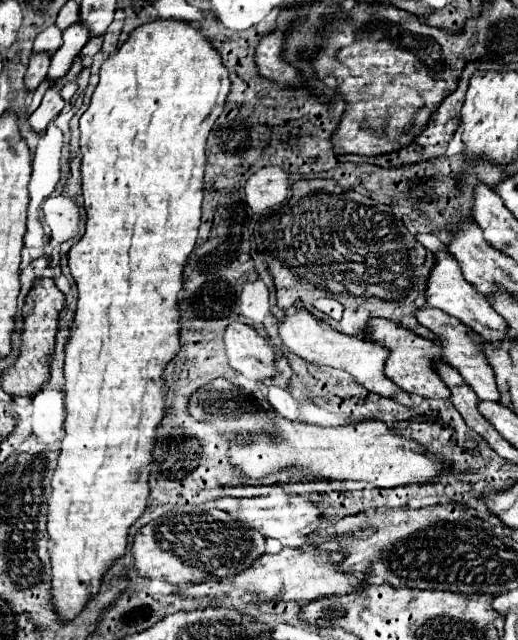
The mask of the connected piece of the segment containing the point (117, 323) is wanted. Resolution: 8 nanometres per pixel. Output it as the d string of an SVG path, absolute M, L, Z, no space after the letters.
M157 19L153 23L141 25L131 33L129 41L111 57L105 59L99 73L101 81L91 97L89 109L81 115L81 175L83 175L83 199L87 211L87 229L85 235L71 247L69 251L69 269L79 289L75 327L71 329L71 337L67 343L65 357L65 437L61 445L59 463L55 467L51 479L51 497L47 501L47 533L51 539L49 555L51 555L51 605L57 617L63 623L73 621L85 607L87 599L99 593L99 585L103 575L113 565L115 559L125 555L127 535L131 525L143 515L149 497L149 465L153 463L153 447L157 443L157 427L165 417L165 391L163 391L163 371L167 363L179 351L179 291L183 289L183 269L187 259L195 247L199 219L201 219L201 201L203 201L203 171L205 171L205 143L207 135L215 123L215 119L223 111L225 97L229 95L231 83L227 69L215 49L195 31L193 25L175 19Z

